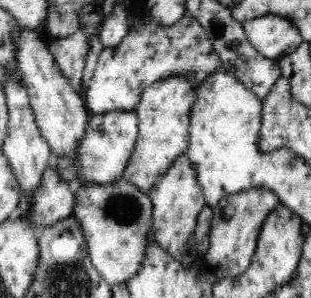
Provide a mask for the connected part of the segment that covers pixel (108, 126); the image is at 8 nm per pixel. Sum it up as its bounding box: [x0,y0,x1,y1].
[55,111,138,186]

